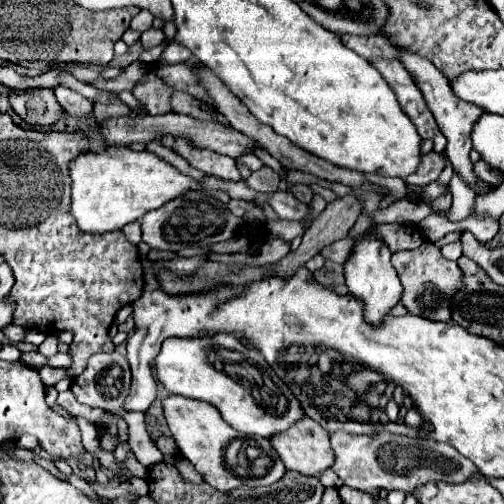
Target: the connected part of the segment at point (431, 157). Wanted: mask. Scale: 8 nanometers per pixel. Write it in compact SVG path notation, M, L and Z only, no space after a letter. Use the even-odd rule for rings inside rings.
M429 152L429 154L423 154L423 160L417 168L415 174L407 176L407 184L419 184L419 186L425 186L425 184L431 184L437 180L437 176L441 174L441 170L445 168L445 158L443 154L437 154L437 152Z

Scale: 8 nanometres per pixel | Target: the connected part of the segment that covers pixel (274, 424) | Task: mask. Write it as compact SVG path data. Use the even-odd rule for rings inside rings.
M219 332L207 338L167 338L157 356L157 376L169 392L215 406L223 420L243 434L271 440L305 416L301 402L271 370L265 358L253 348L243 346L233 334ZM273 388L279 388L281 394L277 396Z

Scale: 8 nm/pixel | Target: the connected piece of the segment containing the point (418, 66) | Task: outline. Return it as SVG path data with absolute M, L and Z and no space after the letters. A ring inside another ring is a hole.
M401 52L401 56L403 56L403 60L401 60L403 66L411 72L411 76L415 76L415 82L419 84L419 88L421 88L421 92L423 92L423 96L425 96L425 102L427 102L427 106L429 106L429 110L433 112L433 116L435 116L435 120L437 120L437 124L439 124L443 136L447 138L445 154L447 154L447 158L451 160L453 170L459 174L459 178L461 178L467 186L470 186L475 191L475 194L487 194L487 192L479 186L481 178L477 178L477 174L475 174L475 170L473 170L473 162L469 160L469 152L471 152L471 148L473 148L471 130L473 130L473 124L481 118L483 108L479 108L479 106L475 106L475 104L471 104L471 102L465 102L465 100L457 98L457 96L453 94L453 90L451 90L449 80L447 80L429 60L423 60L421 56L411 56L409 52Z

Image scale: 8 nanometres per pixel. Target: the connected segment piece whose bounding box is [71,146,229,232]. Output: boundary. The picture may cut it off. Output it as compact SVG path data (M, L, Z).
M107 146L103 152L87 152L71 162L73 202L71 214L83 232L111 232L125 224L143 218L149 210L157 210L169 200L187 194L189 190L203 192L221 202L229 202L223 190L207 190L197 180L181 174L173 164L153 152L133 152L127 146Z

